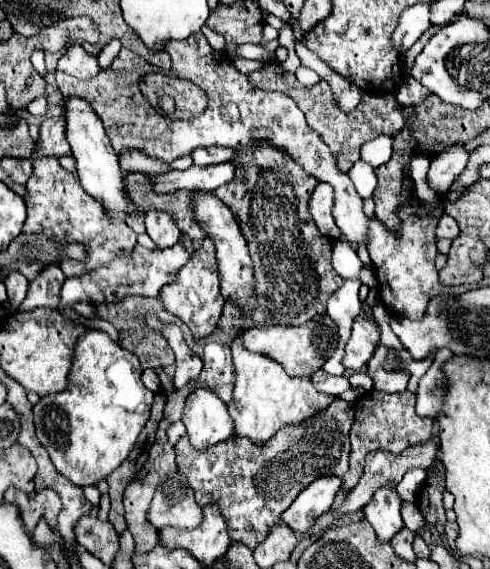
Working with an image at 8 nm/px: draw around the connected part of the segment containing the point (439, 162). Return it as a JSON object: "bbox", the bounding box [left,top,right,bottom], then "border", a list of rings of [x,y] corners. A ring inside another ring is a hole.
{"bbox":[429,144,469,194],"border":[[[453,144],[449,150],[443,150],[439,156],[431,160],[429,166],[429,186],[437,194],[447,194],[451,182],[465,170],[469,162],[469,152],[465,150],[463,144]]]}

